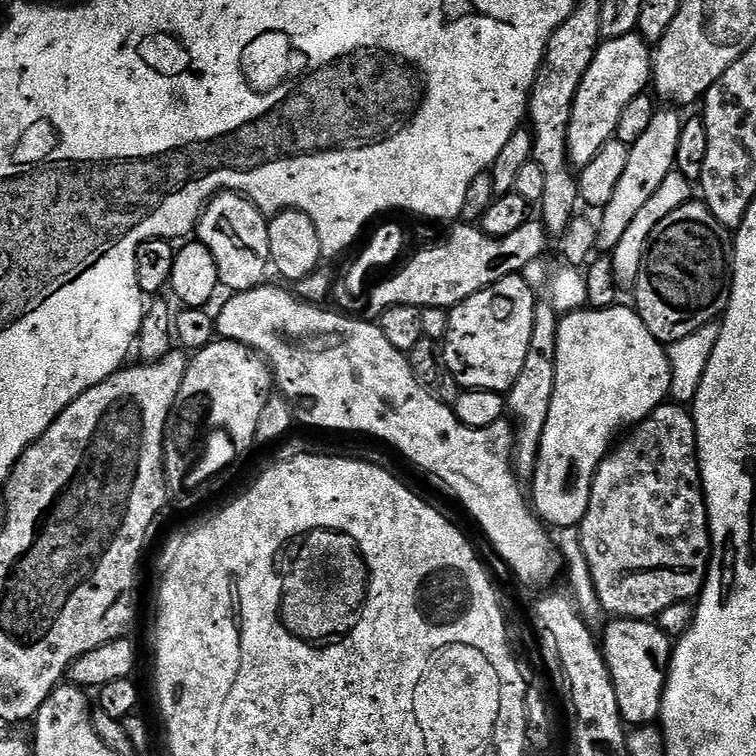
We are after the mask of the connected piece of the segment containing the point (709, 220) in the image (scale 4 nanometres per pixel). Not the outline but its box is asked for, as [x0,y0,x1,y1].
[634,202,734,346]

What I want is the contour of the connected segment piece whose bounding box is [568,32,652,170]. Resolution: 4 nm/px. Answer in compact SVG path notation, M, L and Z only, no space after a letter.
M631 32L613 40L604 40L601 43L600 49L594 54L594 58L582 78L576 101L572 107L572 117L568 127L568 158L573 169L584 168L586 162L590 162L594 158L594 154L598 154L598 150L602 150L602 146L606 146L606 142L615 137L618 118L622 115L622 110L626 110L630 98L645 95L651 78L652 52L648 41L643 36Z

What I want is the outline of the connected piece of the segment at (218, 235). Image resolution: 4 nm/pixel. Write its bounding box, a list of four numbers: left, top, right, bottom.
[198,191,272,293]

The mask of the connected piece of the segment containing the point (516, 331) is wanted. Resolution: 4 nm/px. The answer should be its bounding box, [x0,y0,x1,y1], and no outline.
[442,275,538,394]

